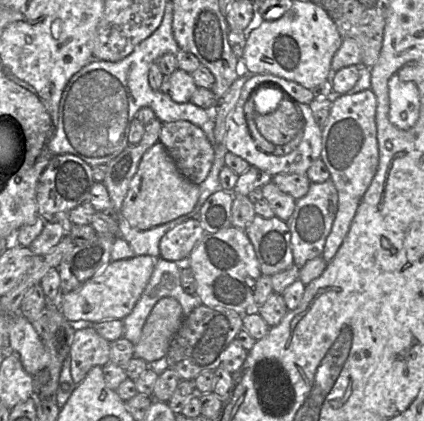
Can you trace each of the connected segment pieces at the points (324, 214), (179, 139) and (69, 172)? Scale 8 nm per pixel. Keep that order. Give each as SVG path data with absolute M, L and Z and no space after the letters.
M331 179L322 183L310 182L305 196L296 200L294 212L286 221L291 232L293 264L301 268L307 261L322 256L338 208L338 194Z
M186 120L162 123L159 141L185 178L197 185L207 178L215 153L201 128Z
M73 154L53 156L37 184L38 215L46 222L62 224L66 235L70 227L74 225L68 221L70 211L83 202L89 201L90 189L94 182L93 167L78 156Z

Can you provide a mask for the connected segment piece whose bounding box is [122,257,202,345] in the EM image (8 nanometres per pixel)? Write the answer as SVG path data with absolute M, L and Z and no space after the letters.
M157 257L153 273L142 295L135 304L133 310L122 319L124 324L123 337L134 345L138 343L142 328L155 304L163 297L175 298L183 309L184 316L201 305L197 295L184 291L180 282L179 266L162 257Z

